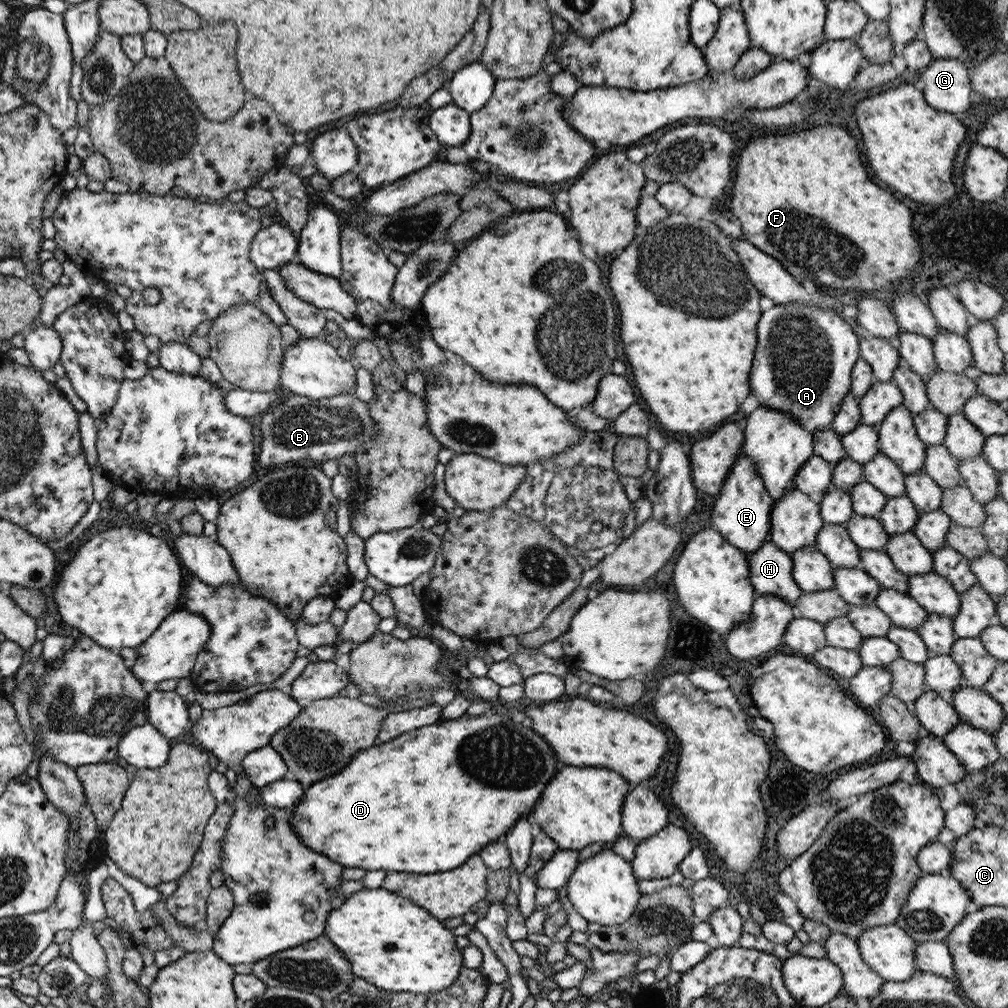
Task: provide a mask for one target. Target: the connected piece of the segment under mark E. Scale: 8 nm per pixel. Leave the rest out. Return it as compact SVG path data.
M743 446L739 450L739 456L735 458L735 464L731 466L725 482L721 484L721 490L717 496L719 498L711 512L710 528L745 555L759 550L759 546L769 537L769 528L771 528L769 512L774 506L774 501L767 494L759 474L755 472L753 462L743 452Z

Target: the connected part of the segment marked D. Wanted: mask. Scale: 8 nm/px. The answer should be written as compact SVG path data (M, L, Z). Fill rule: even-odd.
M495 708L491 714L462 715L453 720L438 721L410 730L388 742L376 743L366 750L356 752L351 757L351 762L345 768L342 768L343 774L339 772L339 774L333 774L329 778L317 780L303 790L303 796L297 802L298 806L291 809L291 829L297 833L297 837L301 839L301 843L305 847L309 847L311 851L327 855L331 861L344 867L362 868L367 871L385 870L385 872L433 874L461 866L467 858L473 856L473 854L478 854L483 846L487 846L487 843L495 842L499 836L509 832L513 824L531 814L535 800L538 800L543 788L551 780L551 776L554 776L557 766L565 765L557 762L554 751L533 729L523 726L523 724L511 722L510 718L500 716L500 714L498 708Z

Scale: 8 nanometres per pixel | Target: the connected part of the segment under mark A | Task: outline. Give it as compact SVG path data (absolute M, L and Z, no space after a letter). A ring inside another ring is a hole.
M799 302L774 304L768 312L761 312L757 321L757 348L749 376L751 396L757 400L758 406L779 410L789 418L795 418L803 430L813 435L815 430L830 428L843 396L850 392L851 368L859 357L858 337L837 312Z

